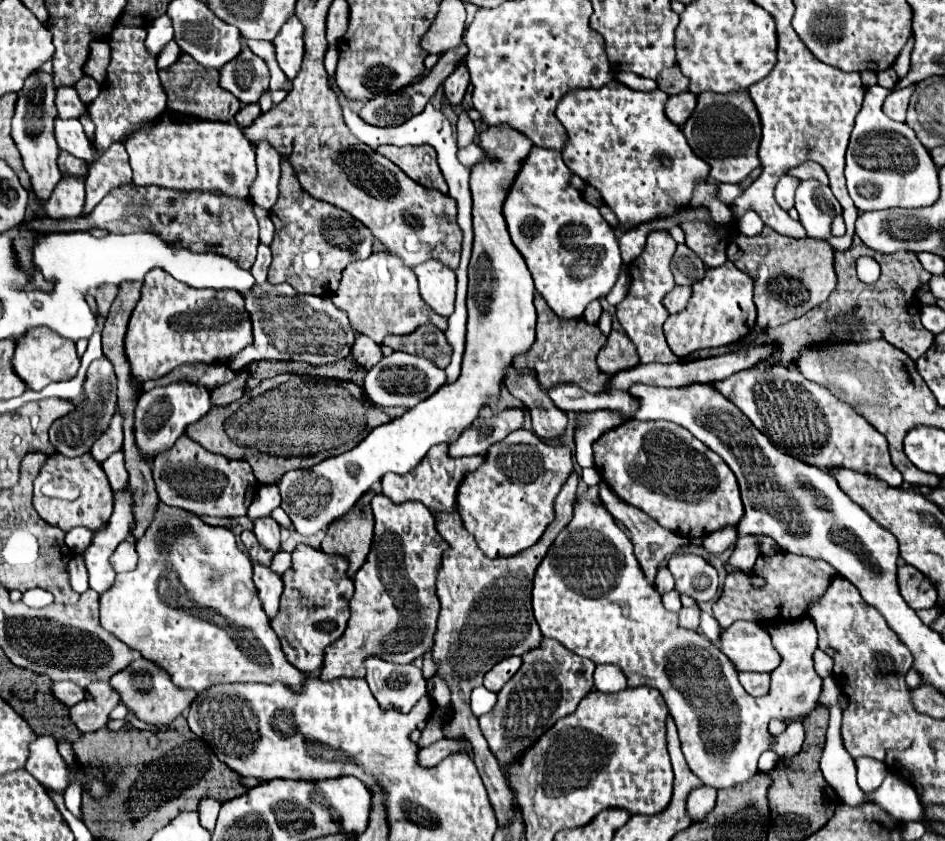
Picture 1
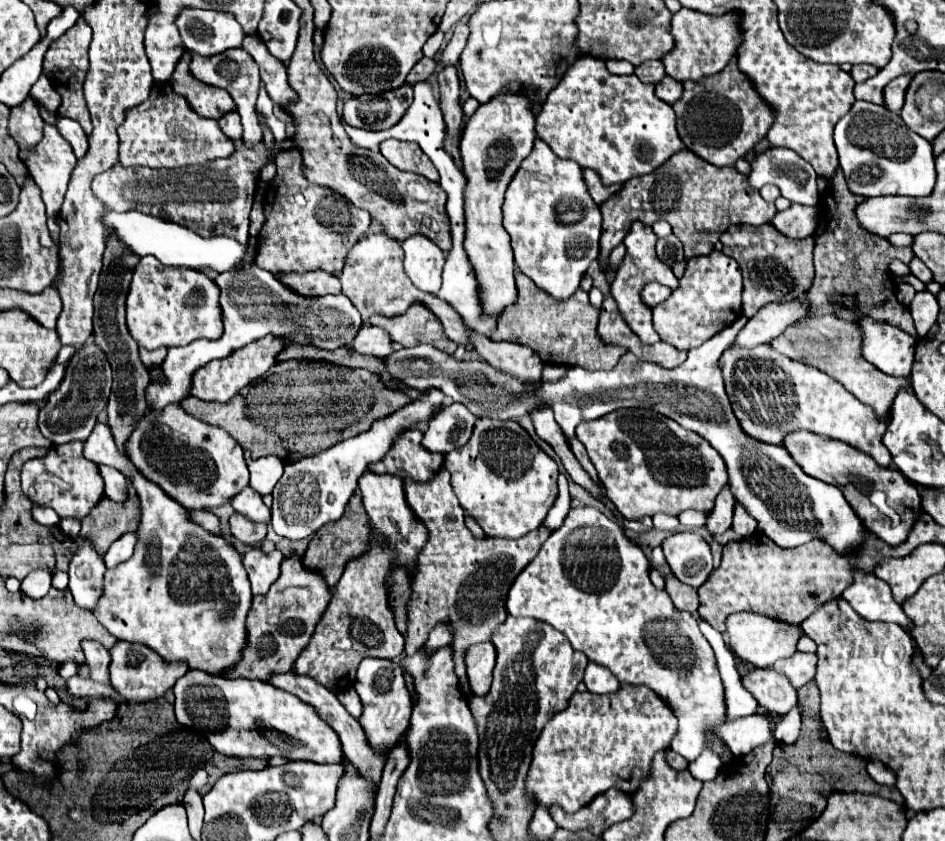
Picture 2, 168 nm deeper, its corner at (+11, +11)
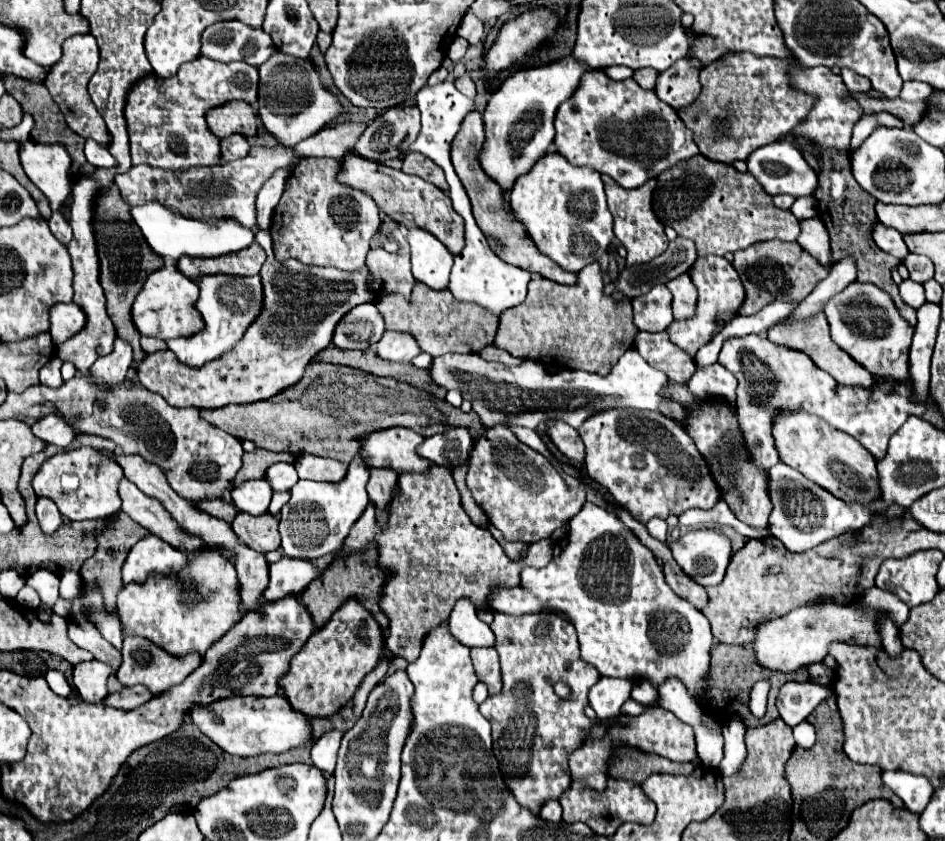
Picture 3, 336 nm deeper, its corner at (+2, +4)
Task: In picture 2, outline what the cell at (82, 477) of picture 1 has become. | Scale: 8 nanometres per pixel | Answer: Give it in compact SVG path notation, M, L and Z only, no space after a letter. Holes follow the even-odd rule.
M72 441L70 445L54 445L44 457L30 459L22 467L22 491L40 507L52 507L62 519L84 519L90 509L104 497L104 481L98 467L82 455L82 443Z

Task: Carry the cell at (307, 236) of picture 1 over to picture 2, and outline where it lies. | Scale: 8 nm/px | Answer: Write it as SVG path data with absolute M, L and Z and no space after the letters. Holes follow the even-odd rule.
M298 149L278 151L274 161L278 169L264 197L266 221L258 233L254 263L274 275L302 275L316 269L338 275L342 271L342 259L346 253L362 235L366 235L372 221L370 213L356 209L332 189L308 183L302 177L302 157Z

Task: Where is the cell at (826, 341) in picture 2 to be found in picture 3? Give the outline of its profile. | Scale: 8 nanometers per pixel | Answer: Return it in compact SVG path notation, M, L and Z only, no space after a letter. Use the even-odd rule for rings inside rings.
M815 314L815 316L803 318L803 320L787 320L787 322L775 324L775 326L771 326L767 330L767 338L771 342L775 342L775 344L783 344L787 348L805 352L815 362L815 366L819 366L821 370L829 372L839 384L863 386L863 388L865 386L867 388L873 386L873 376L831 340L831 336L829 336L829 324L827 324L827 320L825 320L823 314Z

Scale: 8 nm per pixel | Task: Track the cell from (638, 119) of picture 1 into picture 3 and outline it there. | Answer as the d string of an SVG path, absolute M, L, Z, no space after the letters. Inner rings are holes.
M601 70L587 72L571 100L559 106L555 130L559 154L575 166L591 166L599 174L611 176L623 188L639 188L647 180L657 178L663 170L699 152L691 130L685 128L677 112L661 102L655 92L639 88L633 78L615 82ZM639 126L641 130L637 130Z

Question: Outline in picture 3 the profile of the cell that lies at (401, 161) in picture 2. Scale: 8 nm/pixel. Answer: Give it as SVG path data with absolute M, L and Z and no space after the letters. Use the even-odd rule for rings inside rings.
M409 152L407 156L403 156L403 168L401 170L405 174L415 174L415 176L435 184L443 192L447 192L447 182L445 182L443 170L433 160L429 160L427 156L423 156L419 152Z

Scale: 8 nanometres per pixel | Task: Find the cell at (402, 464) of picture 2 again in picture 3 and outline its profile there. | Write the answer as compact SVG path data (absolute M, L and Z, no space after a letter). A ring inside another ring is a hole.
M387 428L387 430L379 430L379 432L371 432L371 434L363 434L359 436L359 444L361 444L361 456L367 462L367 466L371 468L391 468L395 472L425 472L431 464L427 464L427 460L419 460L419 456L415 456L415 448L423 442L423 436L419 436L417 432L413 432L411 428Z

